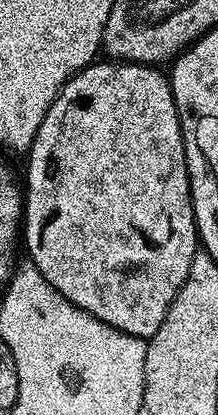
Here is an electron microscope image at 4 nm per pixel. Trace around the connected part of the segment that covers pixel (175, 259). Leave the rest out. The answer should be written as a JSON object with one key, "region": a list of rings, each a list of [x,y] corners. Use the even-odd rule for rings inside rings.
{"region":[[[98,59],[75,73],[59,91],[47,115],[43,115],[43,123],[39,123],[39,131],[27,151],[29,166],[25,169],[25,181],[23,177],[23,245],[25,241],[28,260],[33,261],[35,267],[39,267],[43,279],[47,279],[55,291],[71,299],[71,303],[127,335],[146,339],[153,337],[155,331],[159,331],[163,319],[167,319],[167,311],[175,295],[179,295],[179,287],[183,287],[191,271],[191,263],[199,252],[197,220],[193,214],[181,120],[175,107],[173,88],[169,85],[168,76],[164,72],[161,74],[161,71],[160,68],[134,61]]]}

